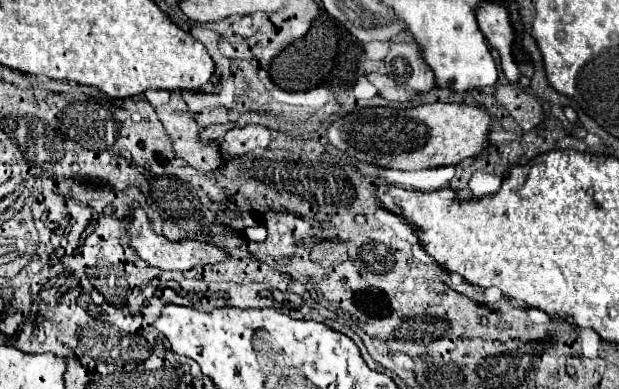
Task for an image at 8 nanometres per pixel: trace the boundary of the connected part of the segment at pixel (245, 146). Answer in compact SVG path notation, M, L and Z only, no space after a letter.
M247 125L243 129L231 129L225 133L223 141L227 145L219 143L219 151L225 153L225 157L241 157L257 147L267 147L271 141L271 131L259 125Z

